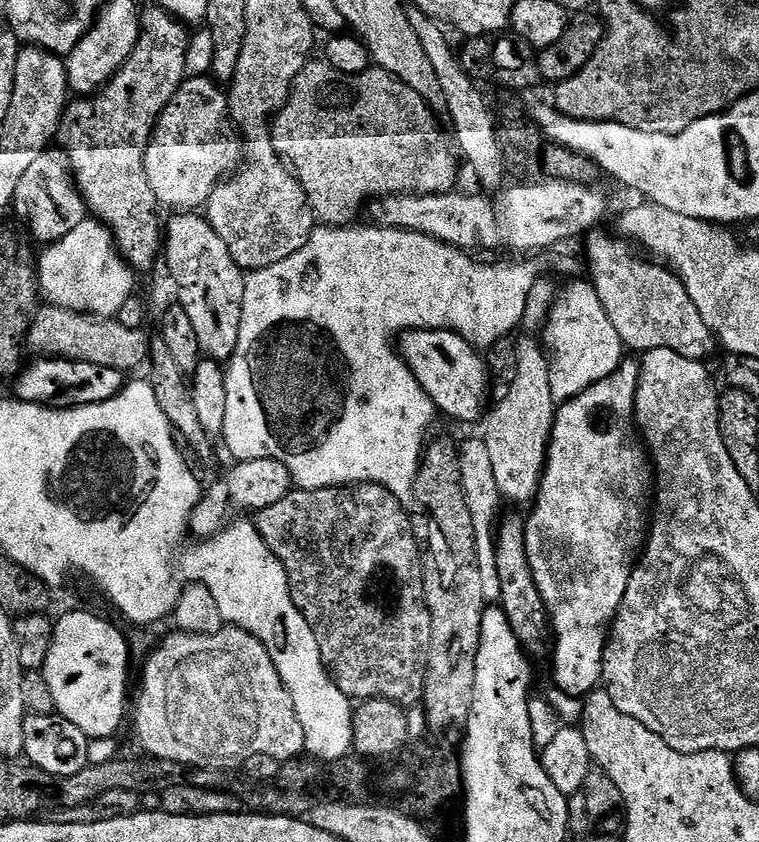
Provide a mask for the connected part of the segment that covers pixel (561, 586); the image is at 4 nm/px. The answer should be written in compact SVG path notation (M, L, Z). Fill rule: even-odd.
M610 378L600 380L555 409L550 439L546 444L546 463L534 497L535 508L524 523L529 570L536 583L539 603L548 607L552 628L556 631L556 684L566 695L581 698L595 693L596 684L598 688L601 683L602 633L616 609L621 607L630 575L628 555L636 544L636 535L639 532L641 535L646 524L645 467L636 464L635 456L622 444L620 436L613 437L611 433L592 429L598 416L596 411L608 407L614 398L613 382Z

